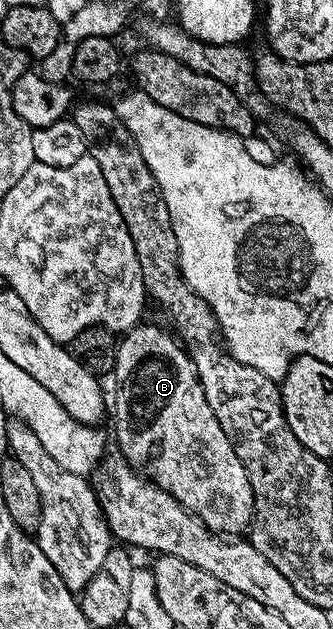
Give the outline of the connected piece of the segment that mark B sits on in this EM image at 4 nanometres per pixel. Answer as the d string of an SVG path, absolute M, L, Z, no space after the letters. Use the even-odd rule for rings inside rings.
M139 324L134 329L125 331L116 346L112 377L114 377L114 382L118 387L114 390L114 402L112 398L112 414L114 410L114 438L118 441L118 446L116 446L117 453L126 457L127 464L133 466L139 474L155 482L164 492L171 494L189 514L195 514L210 530L215 530L217 534L225 534L227 536L241 535L243 532L249 531L254 520L254 493L252 492L252 484L248 480L246 466L240 460L240 456L236 456L236 452L232 448L224 428L220 428L220 420L216 420L216 416L204 396L204 388L200 384L198 373L194 370L191 355L187 351L185 354L177 346L179 343L173 333L170 333L171 335L165 334L158 326L146 325Z

